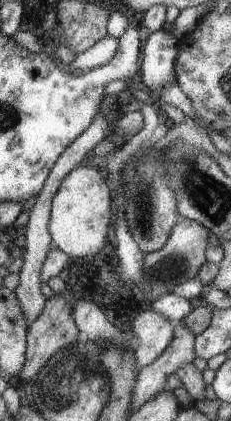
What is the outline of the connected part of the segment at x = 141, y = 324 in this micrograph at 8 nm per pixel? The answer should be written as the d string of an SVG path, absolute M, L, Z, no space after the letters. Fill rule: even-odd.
M154 309L140 312L133 321L134 339L131 345L137 357L137 365L141 368L154 363L168 349L175 336L176 324L164 317L160 312Z

